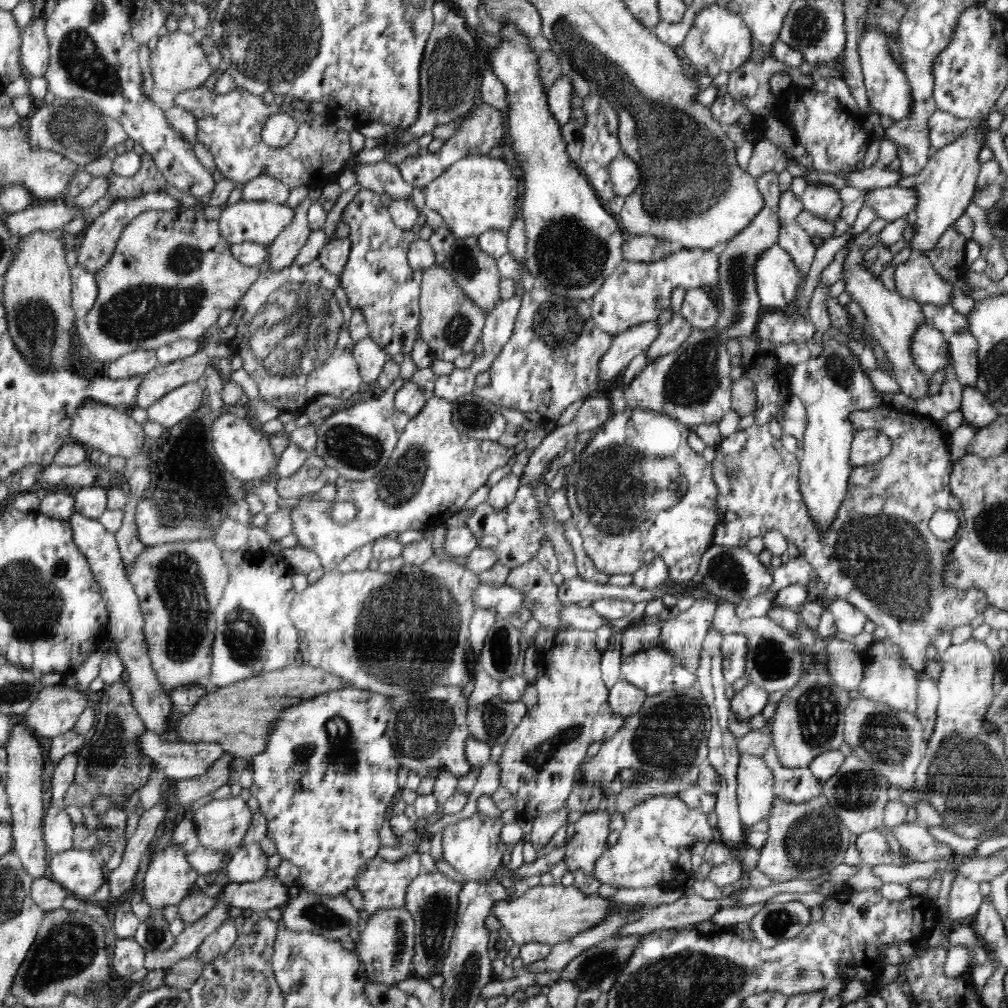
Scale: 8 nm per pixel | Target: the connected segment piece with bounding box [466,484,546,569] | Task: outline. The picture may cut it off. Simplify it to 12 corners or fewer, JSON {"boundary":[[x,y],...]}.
{"boundary":[[522,484],[496,512],[486,499],[466,526],[511,569],[535,558],[544,525]]}

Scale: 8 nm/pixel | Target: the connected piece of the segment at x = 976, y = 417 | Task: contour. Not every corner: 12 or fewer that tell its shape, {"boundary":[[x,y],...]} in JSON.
{"boundary":[[977,389],[963,390],[964,422],[976,430],[999,412]]}

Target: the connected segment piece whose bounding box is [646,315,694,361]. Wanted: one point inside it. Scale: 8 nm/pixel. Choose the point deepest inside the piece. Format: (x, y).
(672, 335)

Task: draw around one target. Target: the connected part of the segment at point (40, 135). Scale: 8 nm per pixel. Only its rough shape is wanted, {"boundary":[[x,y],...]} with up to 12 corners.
{"boundary":[[72,98],[31,114],[30,149],[81,169],[129,138],[95,103]]}

